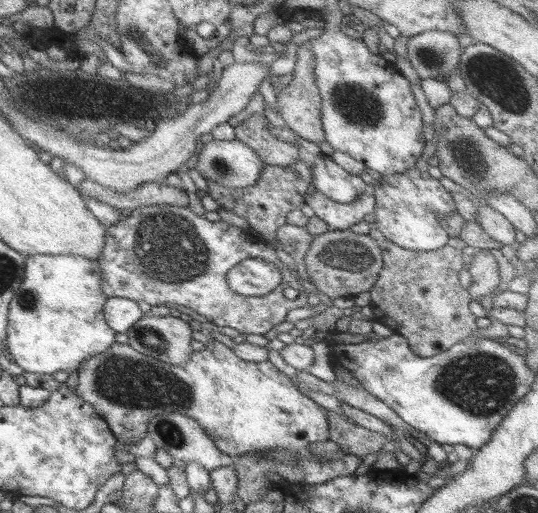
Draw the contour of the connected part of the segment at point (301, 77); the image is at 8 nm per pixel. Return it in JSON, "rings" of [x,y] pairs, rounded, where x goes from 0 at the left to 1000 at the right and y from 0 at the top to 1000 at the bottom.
{"rings":[[[565,82],[550,94],[550,123],[545,135],[541,156],[528,168],[526,177],[513,185],[513,212],[517,222],[532,238],[532,246],[550,263],[572,277],[599,277],[602,273],[600,250],[597,244],[597,199],[591,175],[584,168],[582,127],[584,111],[576,103],[576,82]]]}

